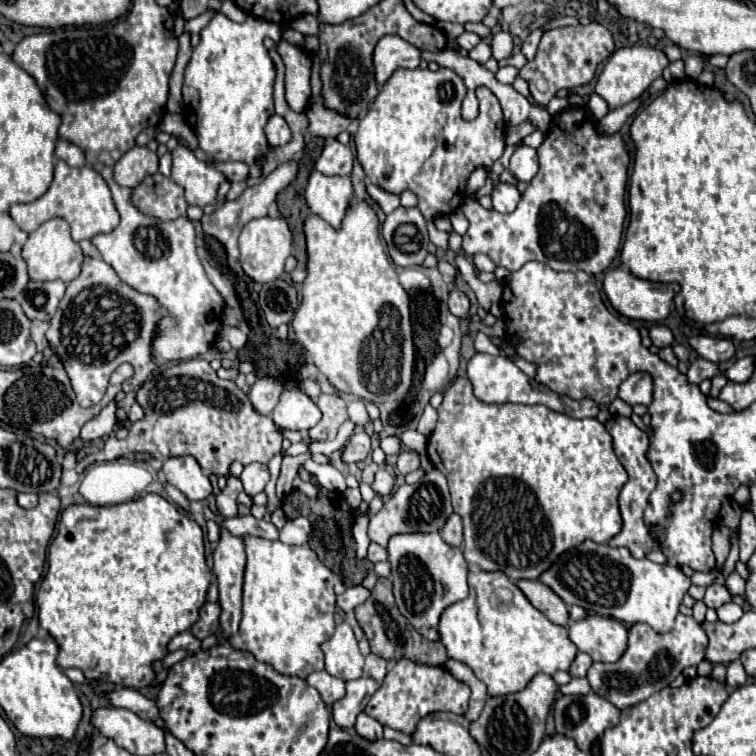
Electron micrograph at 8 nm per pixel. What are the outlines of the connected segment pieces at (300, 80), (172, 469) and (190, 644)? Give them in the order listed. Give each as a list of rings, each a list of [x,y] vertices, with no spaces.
[[[287,41],[277,43],[277,53],[283,57],[285,63],[285,99],[287,105],[293,111],[303,111],[307,105],[307,99],[311,95],[309,79],[311,79],[311,57],[297,45],[291,45]]]
[[[169,457],[163,461],[161,471],[167,483],[177,487],[191,501],[203,501],[211,495],[211,483],[193,457]]]
[[[185,631],[185,633],[179,633],[175,635],[169,645],[167,645],[167,653],[173,653],[177,649],[189,649],[189,651],[199,651],[201,649],[201,641],[191,633],[191,631]]]

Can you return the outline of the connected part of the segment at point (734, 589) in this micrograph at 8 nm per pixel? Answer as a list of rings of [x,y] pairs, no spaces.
[[[731,573],[729,577],[727,577],[727,589],[729,589],[729,593],[731,595],[745,595],[745,581],[737,575],[737,573]]]

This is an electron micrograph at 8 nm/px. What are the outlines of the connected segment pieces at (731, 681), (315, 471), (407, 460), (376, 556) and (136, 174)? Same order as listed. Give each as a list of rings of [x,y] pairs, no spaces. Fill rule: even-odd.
[[[737,659],[737,661],[729,663],[729,665],[727,665],[727,685],[735,689],[735,687],[745,685],[745,681],[747,681],[747,673],[745,673],[741,661]]]
[[[311,459],[305,463],[305,469],[318,478],[318,483],[327,490],[343,492],[347,486],[344,476],[331,464],[313,463]]]
[[[401,451],[399,461],[397,461],[397,471],[401,475],[407,475],[417,469],[419,469],[419,455],[415,451]]]
[[[371,543],[371,545],[369,545],[369,555],[367,555],[367,559],[369,559],[371,563],[387,561],[387,549],[381,547],[381,545],[377,545],[377,543]]]
[[[135,145],[115,163],[115,181],[121,187],[133,187],[143,181],[145,175],[158,172],[159,157],[147,147]]]

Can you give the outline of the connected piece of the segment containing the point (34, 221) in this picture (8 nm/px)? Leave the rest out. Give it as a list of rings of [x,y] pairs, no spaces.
[[[57,161],[55,177],[53,177],[47,193],[31,203],[13,205],[9,209],[9,215],[27,233],[35,231],[41,223],[49,221],[53,217],[61,217],[71,225],[71,237],[77,243],[83,239],[91,239],[99,233],[109,233],[119,225],[119,213],[113,205],[111,191],[107,187],[107,183],[103,181],[103,177],[89,167],[73,169],[71,165],[67,165],[63,161]]]

